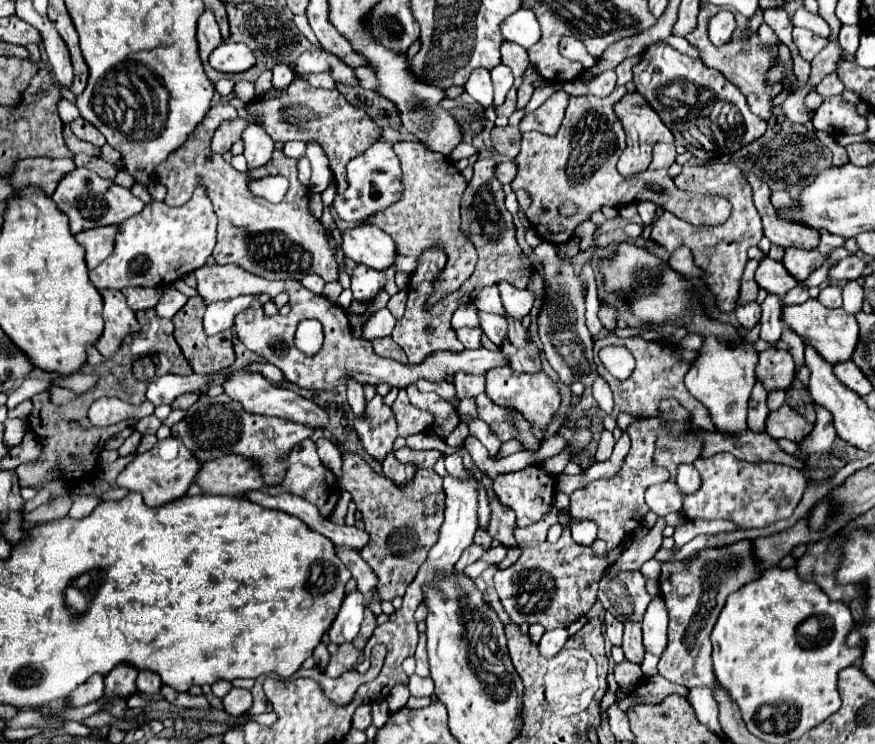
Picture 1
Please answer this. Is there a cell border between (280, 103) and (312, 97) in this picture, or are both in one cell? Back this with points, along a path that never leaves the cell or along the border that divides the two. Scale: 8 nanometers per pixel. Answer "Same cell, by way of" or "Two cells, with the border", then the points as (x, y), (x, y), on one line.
Same cell, by way of (296, 99)

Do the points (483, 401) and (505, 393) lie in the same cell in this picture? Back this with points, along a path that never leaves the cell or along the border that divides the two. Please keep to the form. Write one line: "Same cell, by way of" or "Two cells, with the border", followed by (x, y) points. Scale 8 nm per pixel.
Two cells, with the border (486, 392), (486, 395), (497, 406), (513, 409), (522, 414), (523, 418), (529, 422), (531, 429)

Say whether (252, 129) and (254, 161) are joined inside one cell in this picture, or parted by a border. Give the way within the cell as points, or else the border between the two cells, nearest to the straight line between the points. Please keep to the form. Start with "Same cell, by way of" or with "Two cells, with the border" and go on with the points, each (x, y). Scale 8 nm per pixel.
Same cell, by way of (257, 160)

